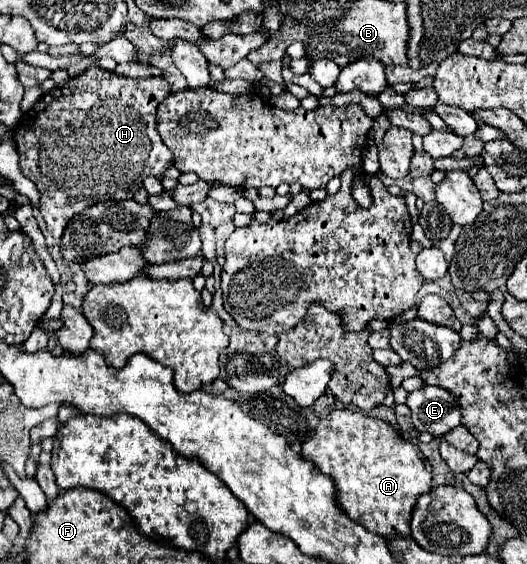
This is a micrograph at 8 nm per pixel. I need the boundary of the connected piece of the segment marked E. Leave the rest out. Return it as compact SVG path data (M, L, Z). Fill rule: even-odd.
M423 385L409 393L407 405L413 411L413 425L417 431L429 431L433 437L441 437L461 425L459 401L443 387Z

